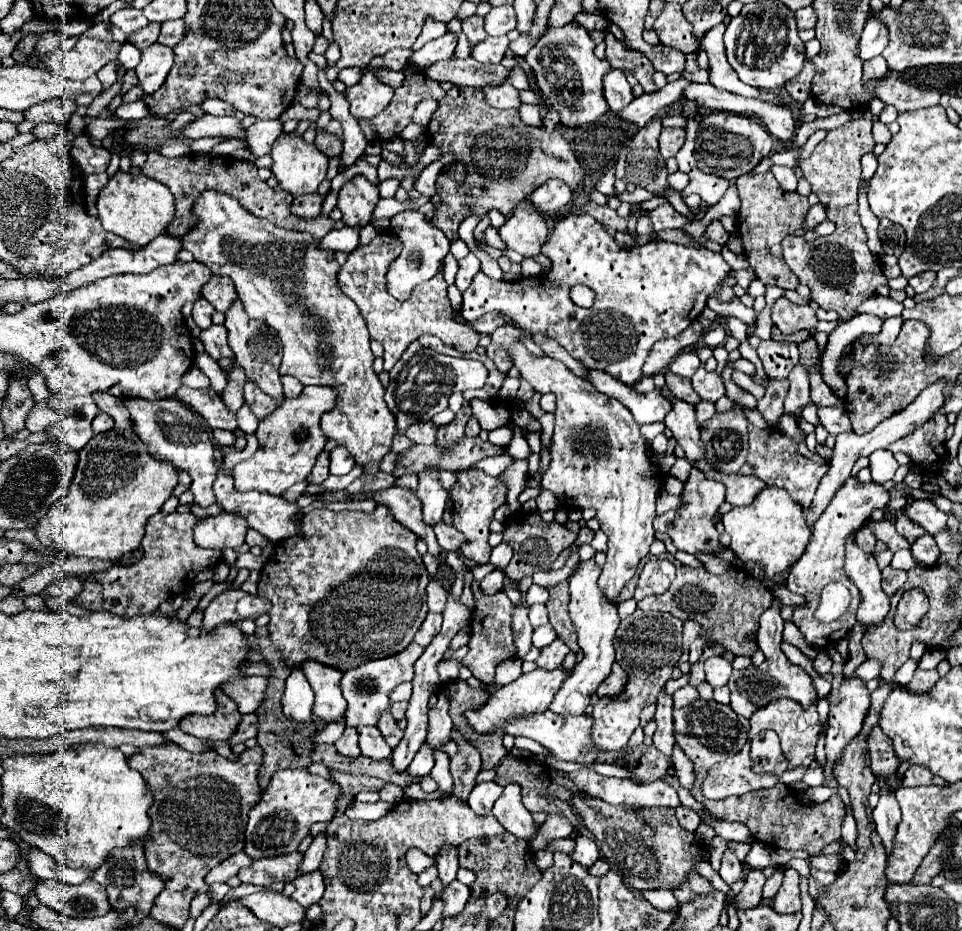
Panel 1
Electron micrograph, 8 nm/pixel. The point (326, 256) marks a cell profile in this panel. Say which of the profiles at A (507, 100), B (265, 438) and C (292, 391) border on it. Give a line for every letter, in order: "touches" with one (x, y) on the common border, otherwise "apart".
A: apart
B: touches (328, 409)
C: touches (294, 378)

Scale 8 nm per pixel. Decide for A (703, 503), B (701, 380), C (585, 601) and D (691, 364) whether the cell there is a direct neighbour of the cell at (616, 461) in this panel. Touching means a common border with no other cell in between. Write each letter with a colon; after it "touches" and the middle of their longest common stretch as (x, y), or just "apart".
A: touches (653, 522)
B: apart
C: touches (602, 591)
D: apart

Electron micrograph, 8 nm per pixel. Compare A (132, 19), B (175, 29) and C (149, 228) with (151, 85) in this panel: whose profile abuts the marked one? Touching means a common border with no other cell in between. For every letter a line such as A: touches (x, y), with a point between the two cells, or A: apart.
A: apart
B: touches (164, 44)
C: apart

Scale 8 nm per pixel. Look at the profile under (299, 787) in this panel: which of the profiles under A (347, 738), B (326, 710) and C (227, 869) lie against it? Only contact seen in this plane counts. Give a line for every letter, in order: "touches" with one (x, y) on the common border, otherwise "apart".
A: apart
B: apart
C: touches (247, 855)

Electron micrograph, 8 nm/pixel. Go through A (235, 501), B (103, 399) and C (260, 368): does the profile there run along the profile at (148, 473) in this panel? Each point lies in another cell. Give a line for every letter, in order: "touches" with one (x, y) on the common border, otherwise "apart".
A: apart
B: touches (123, 429)
C: apart

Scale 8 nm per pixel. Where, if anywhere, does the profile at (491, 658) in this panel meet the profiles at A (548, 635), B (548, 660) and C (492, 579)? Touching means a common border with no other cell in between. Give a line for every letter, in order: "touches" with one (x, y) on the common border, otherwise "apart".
A: apart
B: apart
C: touches (485, 592)

